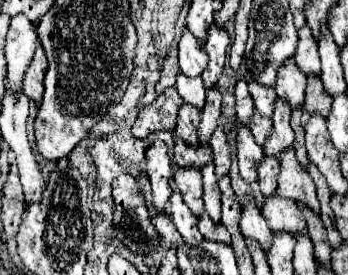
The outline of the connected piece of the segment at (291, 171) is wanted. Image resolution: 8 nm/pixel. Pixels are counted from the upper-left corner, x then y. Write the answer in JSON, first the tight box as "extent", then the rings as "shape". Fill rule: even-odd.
{"extent":[278,149,320,213],"shape":[[[286,149],[280,155],[280,173],[278,173],[278,189],[280,197],[288,197],[294,201],[304,201],[314,213],[320,213],[320,205],[316,199],[314,181],[306,169],[296,159],[294,149]]]}

